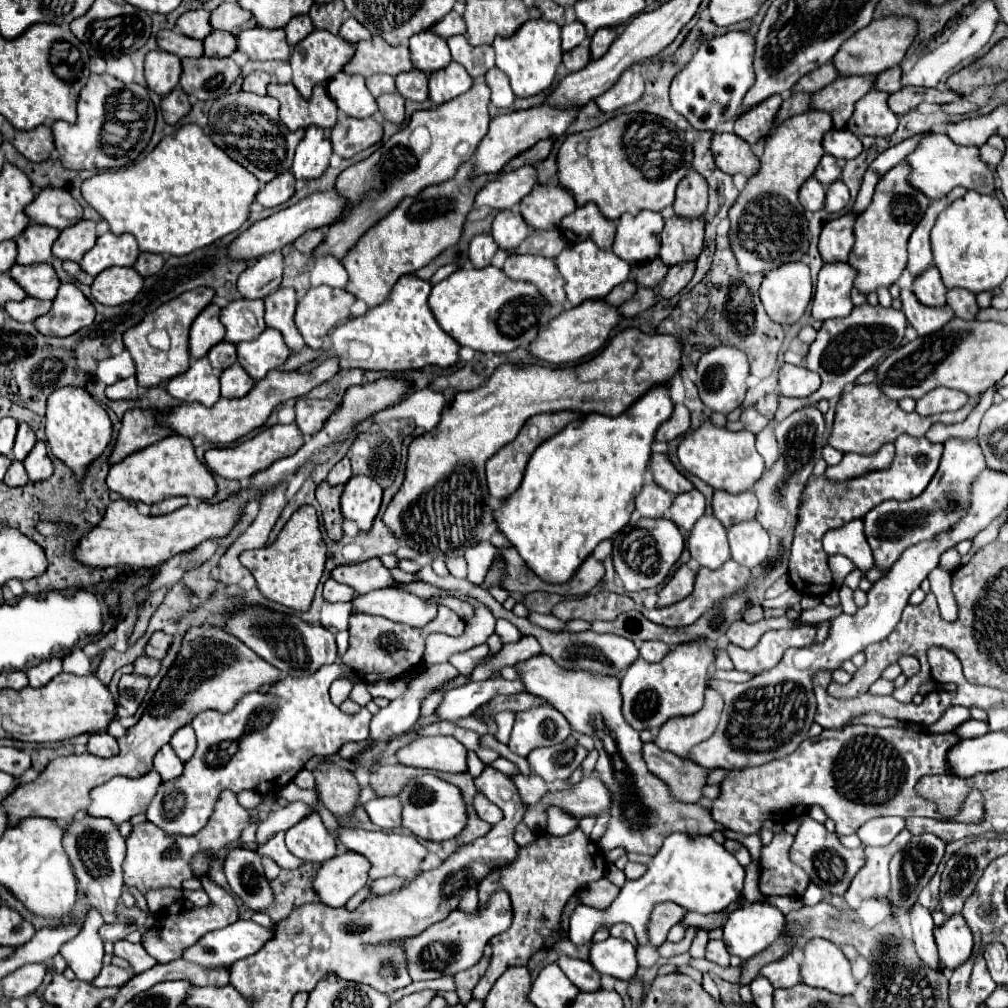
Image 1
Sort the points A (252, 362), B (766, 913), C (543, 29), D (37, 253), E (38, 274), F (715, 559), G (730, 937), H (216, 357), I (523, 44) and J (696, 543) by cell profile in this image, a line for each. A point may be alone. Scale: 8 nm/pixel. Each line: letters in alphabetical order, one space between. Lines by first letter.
A
B G
C I
D
E
F J
H

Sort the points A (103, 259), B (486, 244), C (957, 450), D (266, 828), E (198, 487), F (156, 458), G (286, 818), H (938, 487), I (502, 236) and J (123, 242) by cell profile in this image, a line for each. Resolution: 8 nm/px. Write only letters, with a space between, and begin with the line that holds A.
A J
B
C H
D G
E F
I

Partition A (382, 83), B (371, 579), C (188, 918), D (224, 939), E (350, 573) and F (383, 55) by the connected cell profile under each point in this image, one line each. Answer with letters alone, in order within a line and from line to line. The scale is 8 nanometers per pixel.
A
B E
C
D
F

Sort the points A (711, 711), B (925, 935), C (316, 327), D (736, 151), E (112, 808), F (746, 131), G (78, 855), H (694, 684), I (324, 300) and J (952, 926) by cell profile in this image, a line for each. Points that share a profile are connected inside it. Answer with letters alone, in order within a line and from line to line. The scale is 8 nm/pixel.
A
B
C I
D
E
F
G
H
J

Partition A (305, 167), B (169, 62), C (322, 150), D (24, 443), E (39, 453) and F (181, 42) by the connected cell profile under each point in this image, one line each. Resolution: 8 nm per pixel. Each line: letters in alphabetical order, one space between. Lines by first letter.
A C
B
D
E
F

